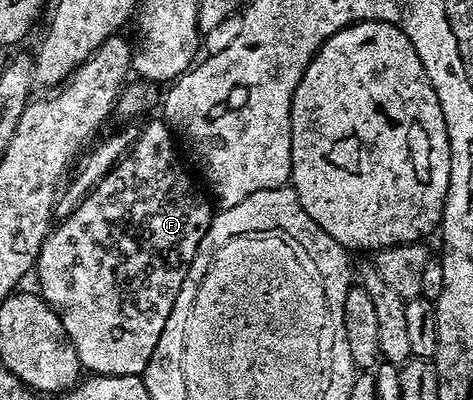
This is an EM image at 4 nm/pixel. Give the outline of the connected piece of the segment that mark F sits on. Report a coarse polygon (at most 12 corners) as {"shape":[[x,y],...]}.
{"shape":[[162,119],[33,269],[80,365],[143,376],[213,204]]}

